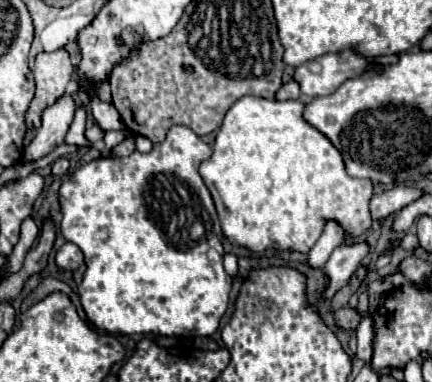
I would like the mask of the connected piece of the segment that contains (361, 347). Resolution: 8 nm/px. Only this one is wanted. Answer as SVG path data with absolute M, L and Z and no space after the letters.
M371 316L362 319L356 329L357 351L355 358L361 359L364 362L370 361L372 358L372 345L375 332L373 329L373 321Z

